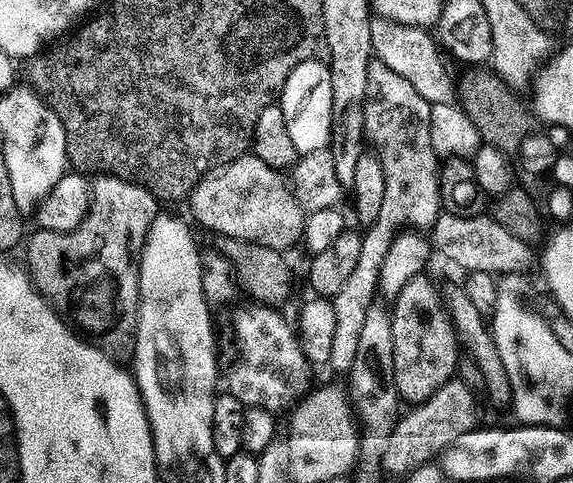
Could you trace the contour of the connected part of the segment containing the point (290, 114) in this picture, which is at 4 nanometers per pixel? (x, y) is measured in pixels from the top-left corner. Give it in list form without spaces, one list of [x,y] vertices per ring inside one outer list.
[[[314,58],[299,62],[287,78],[279,93],[283,118],[287,118],[287,130],[299,154],[324,152],[333,139],[333,90],[331,70],[324,59]]]

